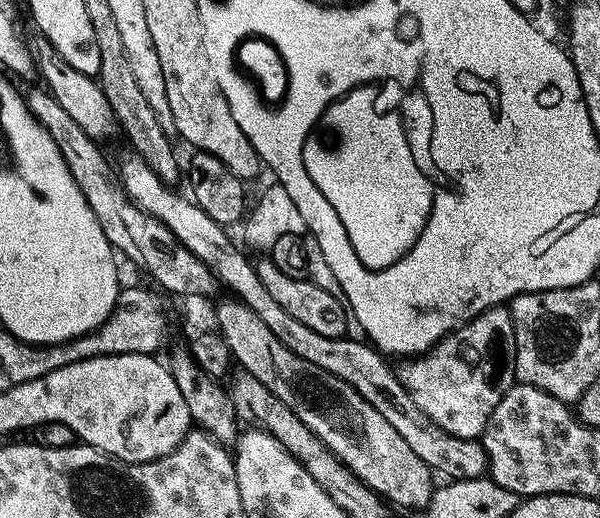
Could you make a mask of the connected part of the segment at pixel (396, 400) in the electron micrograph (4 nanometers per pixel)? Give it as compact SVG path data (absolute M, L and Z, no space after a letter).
M131 156L123 166L121 181L123 191L145 213L165 224L165 228L169 228L169 232L177 236L182 246L189 248L193 256L197 256L212 270L226 289L228 286L233 290L236 293L234 295L243 305L248 306L261 319L265 328L269 328L269 332L273 332L273 336L277 336L277 340L285 344L287 351L295 352L299 358L316 364L317 368L324 369L338 379L345 380L367 403L372 404L385 420L388 420L389 424L404 437L409 448L413 449L413 452L420 456L434 473L441 476L443 474L446 479L459 482L475 479L482 481L488 475L490 458L480 441L463 441L445 432L437 424L433 424L429 416L425 415L409 396L408 390L399 380L396 369L387 364L388 359L375 347L361 340L357 342L353 338L320 336L311 328L298 323L293 316L289 316L289 312L285 312L285 308L281 308L281 304L273 300L271 293L265 289L265 284L261 284L256 263L254 261L251 263L235 247L234 240L227 235L230 233L224 227L218 226L190 197L185 198L178 194L180 192L178 189L166 186L143 158Z

